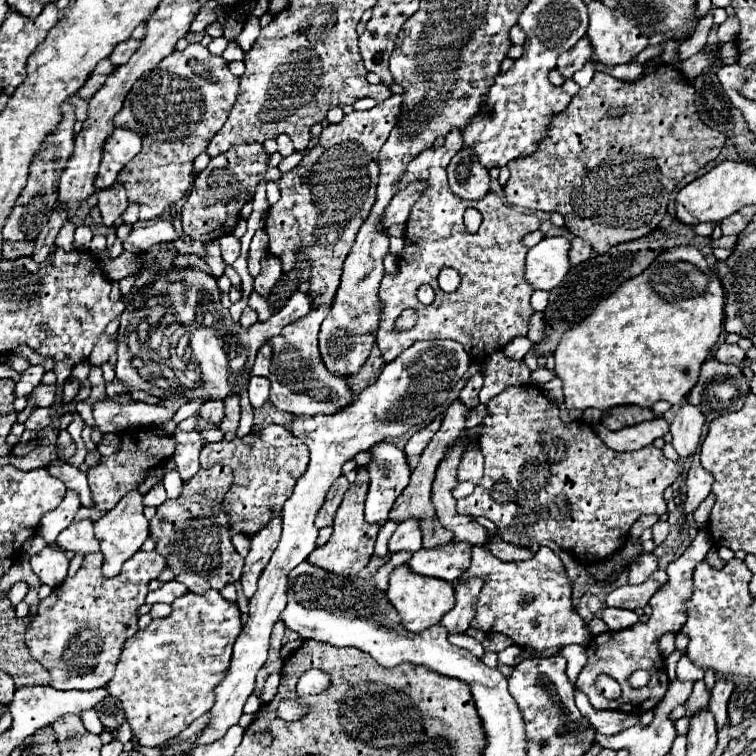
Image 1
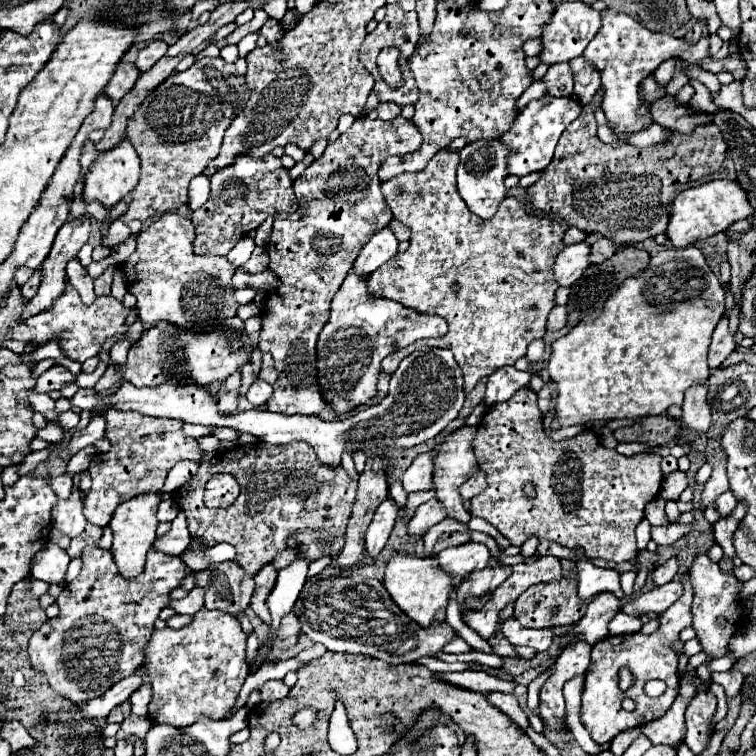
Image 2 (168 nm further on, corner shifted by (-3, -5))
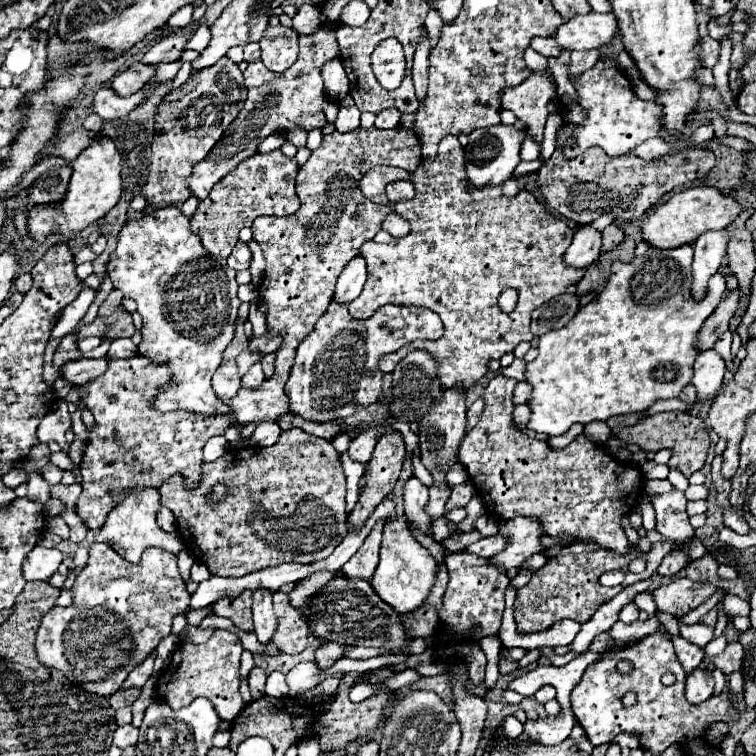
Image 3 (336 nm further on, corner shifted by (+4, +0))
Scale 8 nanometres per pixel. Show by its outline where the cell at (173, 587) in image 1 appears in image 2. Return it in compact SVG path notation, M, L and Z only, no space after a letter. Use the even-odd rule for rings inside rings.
M194 587L192 591L188 591L186 597L182 599L172 599L170 601L170 607L176 611L176 613L186 613L186 615L194 615L196 611L200 611L200 607L204 605L204 591L200 591L198 587Z

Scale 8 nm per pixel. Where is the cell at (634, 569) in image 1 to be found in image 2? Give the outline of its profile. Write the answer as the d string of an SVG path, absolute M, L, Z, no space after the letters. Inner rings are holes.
M672 557L672 559L668 559L668 561L662 563L662 565L658 565L658 567L652 571L652 583L654 583L654 585L664 585L664 583L672 581L676 573L678 573L678 561L676 561L676 557Z

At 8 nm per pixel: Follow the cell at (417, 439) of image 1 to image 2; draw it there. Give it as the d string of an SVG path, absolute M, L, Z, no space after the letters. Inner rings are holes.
M434 451L420 453L410 463L410 467L406 469L406 473L402 477L402 485L404 485L406 493L430 489L432 487L432 471L434 471Z

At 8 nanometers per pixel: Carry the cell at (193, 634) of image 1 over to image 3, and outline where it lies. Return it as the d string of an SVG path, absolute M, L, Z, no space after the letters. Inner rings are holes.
M215 630L207 644L189 644L183 642L173 652L173 664L169 666L169 674L165 672L161 684L157 686L157 694L161 700L169 702L173 710L187 706L199 696L205 696L213 702L219 718L233 722L233 718L245 708L239 694L239 660L241 660L241 640L237 634L227 630Z

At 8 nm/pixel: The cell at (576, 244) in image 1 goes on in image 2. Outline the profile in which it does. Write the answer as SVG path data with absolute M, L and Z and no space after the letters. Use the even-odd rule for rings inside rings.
M600 237L596 243L590 245L590 263L604 263L608 257L612 257L616 247L608 243L608 239Z

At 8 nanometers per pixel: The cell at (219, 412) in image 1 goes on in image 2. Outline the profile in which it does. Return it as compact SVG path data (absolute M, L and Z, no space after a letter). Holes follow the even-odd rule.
M230 391L230 393L224 393L218 401L218 411L222 415L230 415L234 413L238 407L238 391Z

